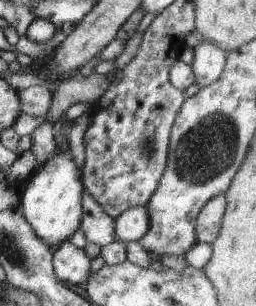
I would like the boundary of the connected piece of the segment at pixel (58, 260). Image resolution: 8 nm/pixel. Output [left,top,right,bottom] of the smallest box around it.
[52,240,90,284]

